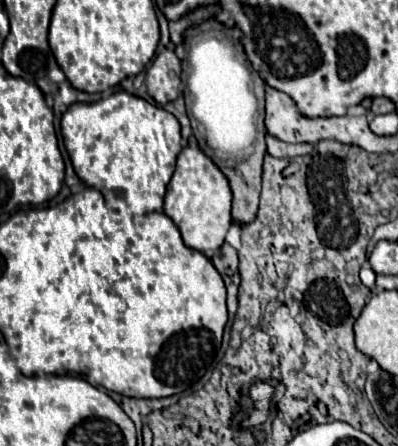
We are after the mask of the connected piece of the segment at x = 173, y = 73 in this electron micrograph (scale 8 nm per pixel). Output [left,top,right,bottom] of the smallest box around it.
[145,50,181,104]

